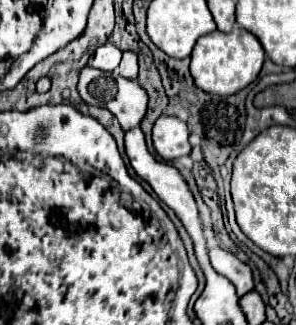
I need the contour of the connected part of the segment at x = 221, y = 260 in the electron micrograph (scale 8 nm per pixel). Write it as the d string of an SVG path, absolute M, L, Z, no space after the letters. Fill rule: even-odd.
M211 247L209 249L209 259L211 259L213 269L219 275L227 277L235 285L239 295L245 295L247 291L253 289L253 275L251 275L249 265L239 261L233 253L229 253L221 247Z

